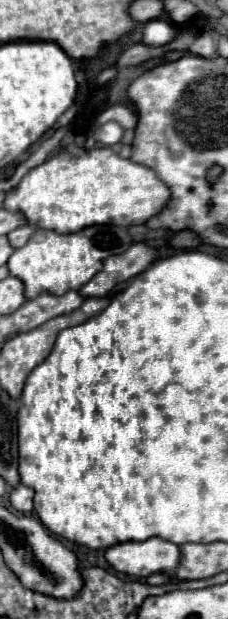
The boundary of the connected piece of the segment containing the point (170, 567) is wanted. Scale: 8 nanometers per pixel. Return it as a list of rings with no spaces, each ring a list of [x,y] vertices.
[[[149,538],[143,542],[117,544],[109,550],[105,550],[105,558],[115,570],[129,574],[129,576],[135,576],[135,578],[147,578],[147,576],[157,574],[157,572],[175,576],[179,564],[181,564],[181,548],[169,540],[163,540],[163,538]]]

